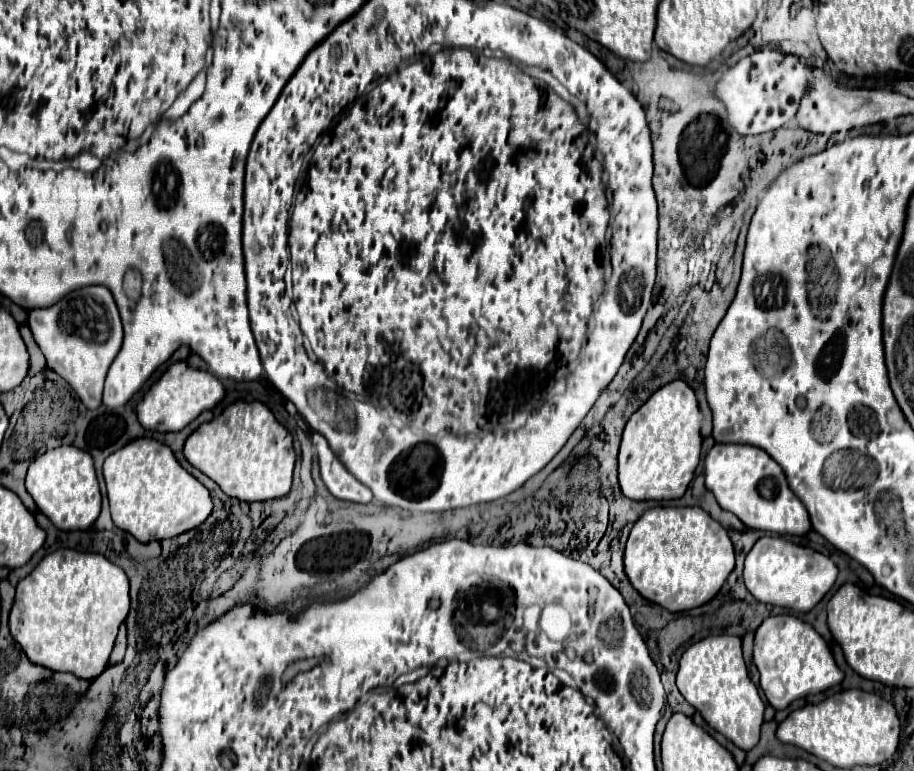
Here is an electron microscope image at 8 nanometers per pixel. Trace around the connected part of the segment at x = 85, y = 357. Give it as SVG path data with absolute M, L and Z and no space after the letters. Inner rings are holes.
M104 286L74 290L50 308L30 310L28 326L46 358L46 366L72 386L86 408L98 408L106 372L122 346L122 324L112 292Z

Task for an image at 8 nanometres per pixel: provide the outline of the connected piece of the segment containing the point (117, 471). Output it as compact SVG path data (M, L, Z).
M138 438L110 454L104 462L110 512L114 524L132 534L138 542L174 538L200 526L212 512L212 500L206 486L188 474L172 450L152 438Z

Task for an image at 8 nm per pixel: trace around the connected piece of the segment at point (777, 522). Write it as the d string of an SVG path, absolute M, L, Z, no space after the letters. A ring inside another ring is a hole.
M714 444L706 454L704 468L706 488L712 490L718 504L736 514L744 526L790 536L802 536L810 530L810 518L804 504L790 490L782 468L762 448L746 444Z

